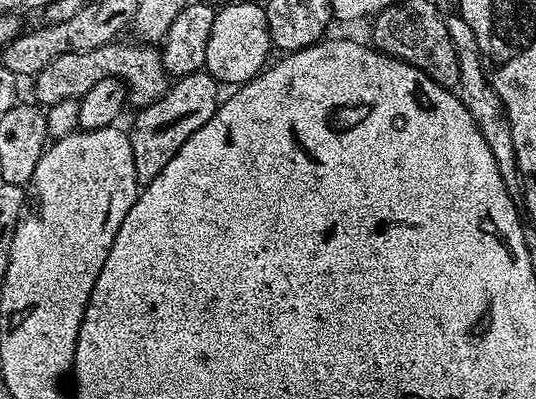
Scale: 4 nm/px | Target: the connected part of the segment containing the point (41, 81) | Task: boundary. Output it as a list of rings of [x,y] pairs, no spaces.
[[[146,42],[122,43],[105,44],[91,52],[60,54],[60,58],[53,60],[47,68],[40,70],[38,75],[33,77],[33,99],[42,106],[65,100],[79,101],[84,94],[88,94],[88,90],[92,90],[92,86],[96,86],[96,82],[100,82],[100,78],[114,76],[126,83],[129,99],[133,103],[135,100],[135,105],[145,106],[156,102],[166,93],[168,87],[161,51]]]

